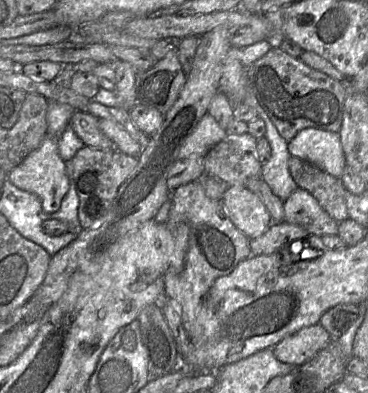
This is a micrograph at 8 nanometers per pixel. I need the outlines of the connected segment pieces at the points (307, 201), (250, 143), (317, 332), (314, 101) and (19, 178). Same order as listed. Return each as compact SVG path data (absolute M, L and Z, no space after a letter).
M297 188L283 201L284 222L303 227L310 235L335 235L339 223L306 190Z
M250 133L226 134L226 136L216 144L204 156L205 173L220 179L231 185L245 186L247 180L261 177L262 164L257 159L257 139Z
M316 324L286 336L272 351L279 361L300 366L313 358L330 340L331 336L327 330Z
M272 47L263 57L251 64L247 68L247 77L249 88L260 106L287 142L306 128L340 131L346 97L343 81L335 80L309 67L299 57L292 57L278 47Z
M46 135L40 146L8 173L7 180L18 189L37 195L45 213L56 212L69 189L65 162L58 152L58 139Z

